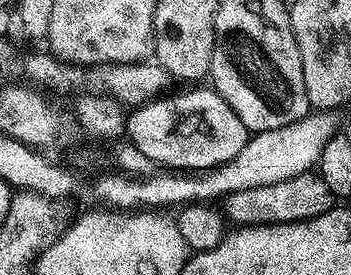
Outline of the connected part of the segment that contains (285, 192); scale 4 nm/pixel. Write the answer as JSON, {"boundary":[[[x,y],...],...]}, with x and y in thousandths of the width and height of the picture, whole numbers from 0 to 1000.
{"boundary":[[[866,625],[809,662],[775,665],[772,676],[732,676],[724,687],[664,695],[632,716],[624,756],[644,804],[667,818],[815,815],[818,807],[883,800],[929,775],[954,749],[954,716],[932,669],[897,625]]]}

